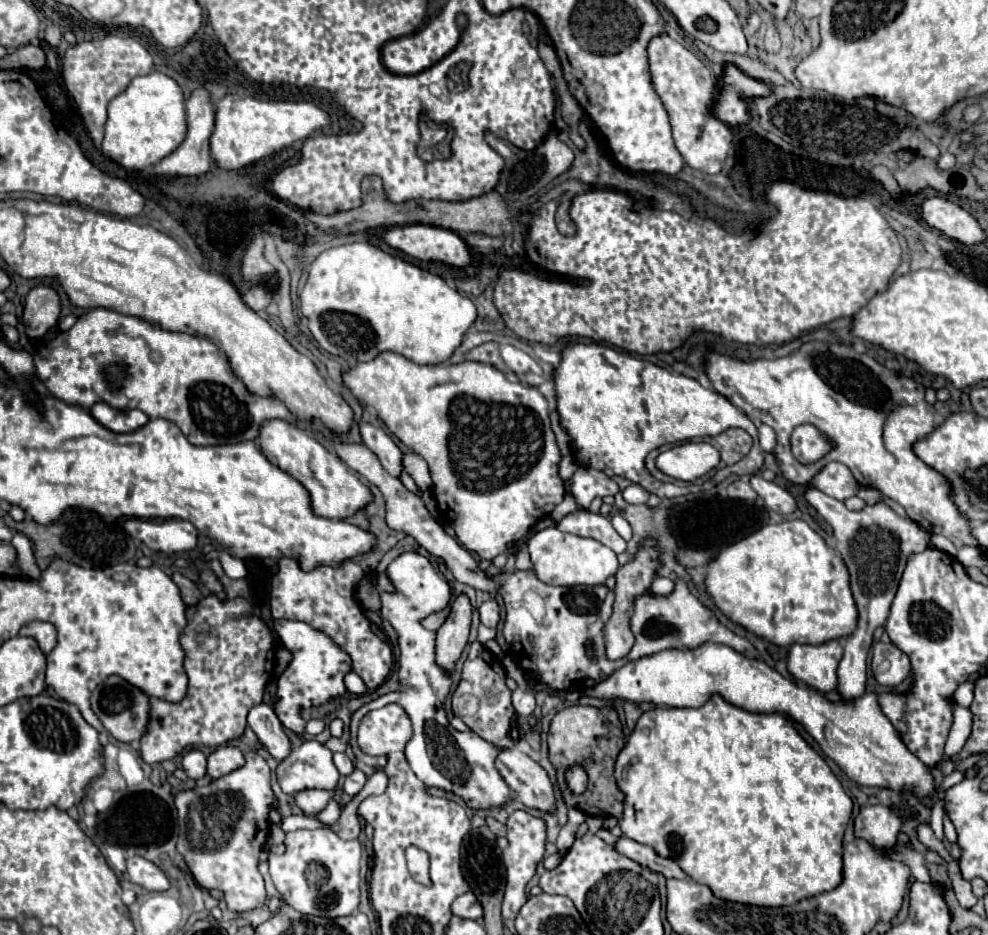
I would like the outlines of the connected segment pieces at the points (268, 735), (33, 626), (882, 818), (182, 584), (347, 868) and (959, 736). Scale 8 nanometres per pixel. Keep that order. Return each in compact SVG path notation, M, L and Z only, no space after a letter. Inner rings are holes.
M260 703L260 705L252 707L248 713L248 725L252 727L258 741L268 749L268 753L276 761L282 761L288 757L290 741L288 741L284 727L278 721L278 717L270 705Z
M30 621L26 623L20 631L20 635L28 635L28 637L34 637L40 645L40 649L44 653L50 653L52 647L56 645L56 629L52 623L44 623L44 621Z
M884 805L862 807L854 819L854 835L868 841L880 851L888 851L896 845L902 819Z
M174 573L172 575L174 583L180 587L180 593L182 593L182 599L186 605L196 605L200 601L200 591L198 591L198 585L190 579L186 579L182 573Z
M330 829L286 833L286 851L268 859L274 887L282 899L304 915L346 917L360 905L360 841L342 841ZM314 863L314 865L312 865ZM310 883L322 883L320 887Z
M954 705L954 723L950 729L950 737L946 741L946 757L952 759L956 755L960 755L960 749L966 745L968 737L972 731L972 715L968 707L960 707Z

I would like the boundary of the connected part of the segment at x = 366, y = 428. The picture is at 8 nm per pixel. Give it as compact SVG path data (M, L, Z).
M360 423L360 437L362 437L362 443L370 451L376 453L382 467L390 475L398 477L402 471L402 451L394 445L394 441L388 437L388 433L370 423Z

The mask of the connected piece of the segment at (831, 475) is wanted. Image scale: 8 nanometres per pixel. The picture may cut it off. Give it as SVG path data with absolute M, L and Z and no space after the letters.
M828 463L826 467L822 467L814 479L812 479L812 485L818 487L820 491L824 491L826 495L838 499L838 501L846 501L848 497L856 495L856 491L860 489L858 481L854 479L852 471L842 465L842 463Z

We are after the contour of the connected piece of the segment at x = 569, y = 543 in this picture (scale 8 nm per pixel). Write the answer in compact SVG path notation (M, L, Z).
M554 527L538 531L528 541L528 553L532 561L532 571L540 581L548 585L596 585L604 583L618 569L616 553L610 547L590 537L562 533Z

